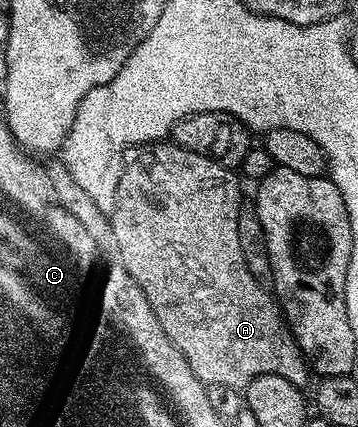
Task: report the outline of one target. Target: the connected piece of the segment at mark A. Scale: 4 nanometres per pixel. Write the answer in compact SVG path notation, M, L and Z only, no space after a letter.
M172 142L137 144L134 148L126 148L121 153L119 171L115 176L117 189L115 190L115 206L111 213L115 251L121 256L122 264L129 272L129 277L136 282L139 291L147 298L147 302L151 302L151 310L155 310L155 318L159 318L167 338L171 338L171 342L183 354L183 358L187 358L191 370L195 370L197 377L206 386L218 384L221 388L241 390L263 374L279 374L279 378L287 378L287 382L305 386L309 376L311 377L311 369L301 348L295 342L293 331L285 322L281 306L277 303L274 293L262 281L253 277L243 258L243 246L239 246L239 210L243 197L241 197L241 188L233 176L236 176L234 169L225 167L219 161L211 159L210 156L204 156L195 150L187 150Z

